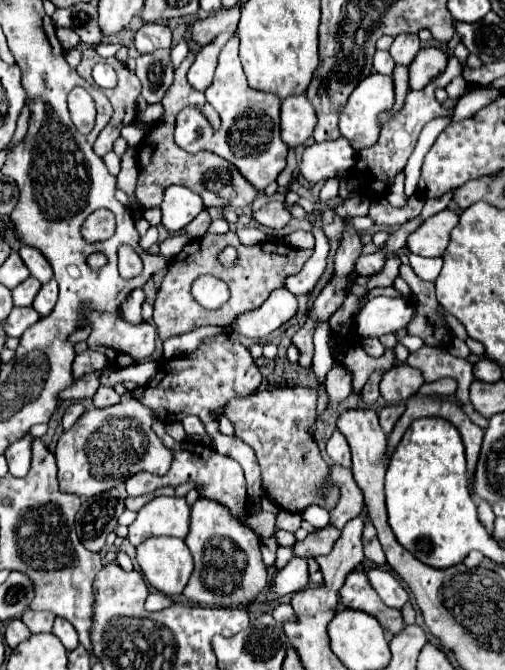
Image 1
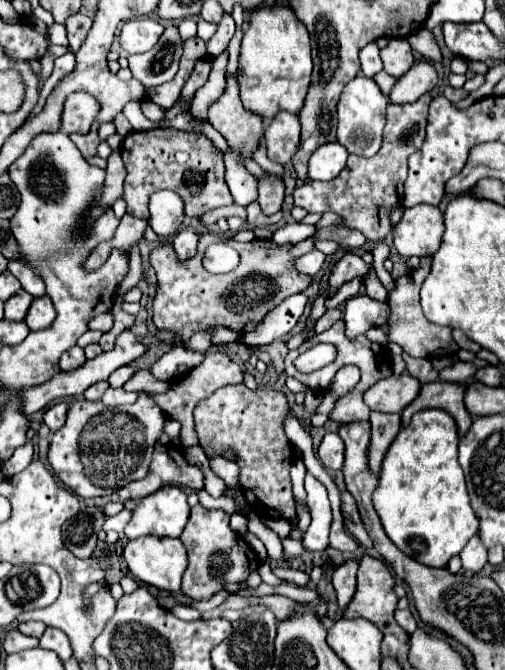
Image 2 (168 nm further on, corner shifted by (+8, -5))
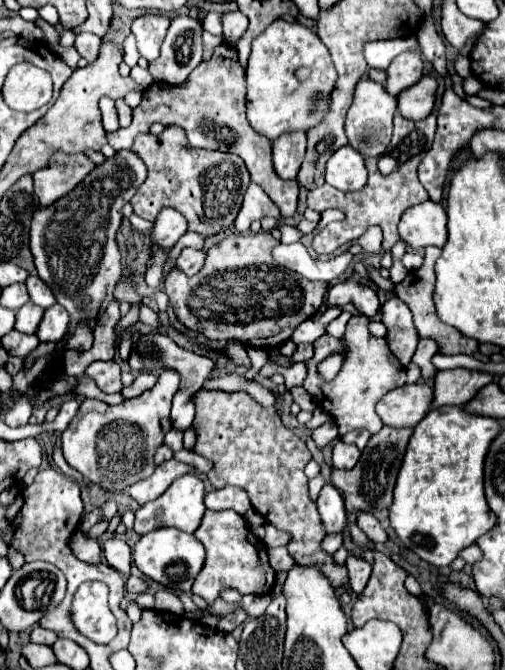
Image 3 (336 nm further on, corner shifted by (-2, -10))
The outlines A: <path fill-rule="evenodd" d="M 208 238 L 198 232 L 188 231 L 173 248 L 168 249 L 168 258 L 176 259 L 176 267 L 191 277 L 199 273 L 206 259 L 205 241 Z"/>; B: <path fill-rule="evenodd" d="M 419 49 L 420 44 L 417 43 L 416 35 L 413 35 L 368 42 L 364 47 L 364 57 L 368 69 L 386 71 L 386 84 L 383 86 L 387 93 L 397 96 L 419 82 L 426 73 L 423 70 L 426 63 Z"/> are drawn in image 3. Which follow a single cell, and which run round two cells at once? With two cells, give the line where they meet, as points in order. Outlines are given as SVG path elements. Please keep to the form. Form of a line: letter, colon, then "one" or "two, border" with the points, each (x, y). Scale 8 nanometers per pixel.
A: two, border (202, 250), (186, 246), (176, 259)
B: two, border (418, 50), (412, 49), (399, 53), (386, 67), (386, 71)

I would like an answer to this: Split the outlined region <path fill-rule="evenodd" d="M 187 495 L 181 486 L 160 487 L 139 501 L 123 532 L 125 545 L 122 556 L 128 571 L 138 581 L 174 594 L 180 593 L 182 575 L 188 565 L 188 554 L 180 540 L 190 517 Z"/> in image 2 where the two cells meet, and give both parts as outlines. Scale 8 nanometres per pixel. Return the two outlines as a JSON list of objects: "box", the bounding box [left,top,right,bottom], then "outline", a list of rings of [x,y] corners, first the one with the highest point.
[{"box":[124,485,190,539],"outline":[[[164,485],[143,497],[125,526],[124,539],[142,536],[180,538],[190,517],[187,495],[181,486]]]},{"box":[122,536,188,593],"outline":[[[142,536],[125,540],[122,556],[129,569],[128,571],[138,581],[166,592],[180,593],[182,575],[188,565],[188,554],[180,538]]]}]

